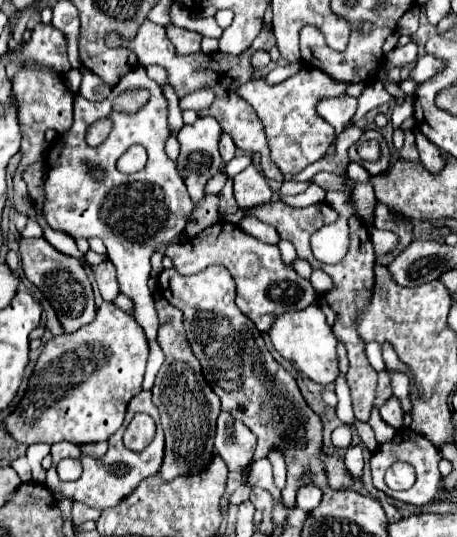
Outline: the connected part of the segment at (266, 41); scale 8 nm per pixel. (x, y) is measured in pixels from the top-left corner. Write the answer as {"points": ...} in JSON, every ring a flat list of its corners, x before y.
{"points":[[263,26,261,34,259,34,259,36,255,38,255,42,253,42,253,48,255,48,255,50,259,50,259,48,269,50,273,44,275,44,275,34,273,34,273,30,267,28,267,26]]}

